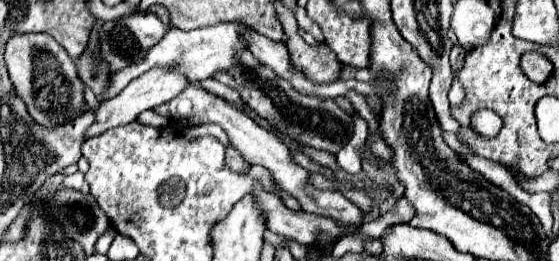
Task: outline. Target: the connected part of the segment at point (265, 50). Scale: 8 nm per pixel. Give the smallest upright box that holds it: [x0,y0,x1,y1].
[244,31,384,99]

